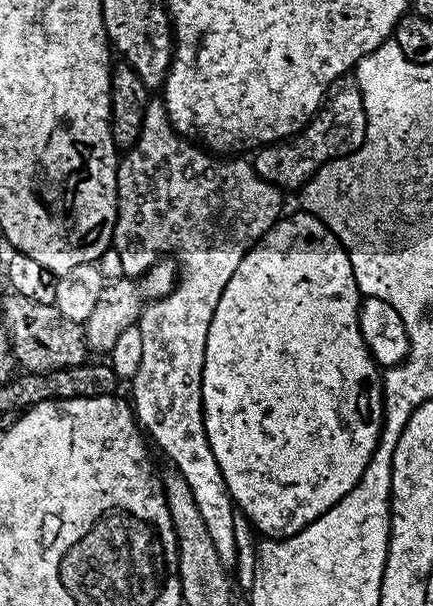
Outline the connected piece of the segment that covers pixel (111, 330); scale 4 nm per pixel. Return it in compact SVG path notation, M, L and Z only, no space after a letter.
M162 258L151 265L149 271L140 277L139 283L133 278L108 281L103 294L99 294L99 299L91 310L91 318L87 318L83 325L88 351L107 354L111 350L111 346L115 346L115 338L119 338L119 334L123 334L123 330L127 330L127 326L136 324L140 320L141 309L145 307L147 298L160 298L167 295L177 284L178 275L178 265L172 259Z

